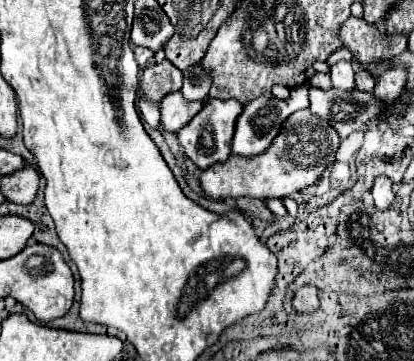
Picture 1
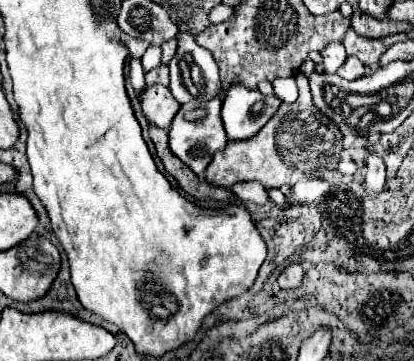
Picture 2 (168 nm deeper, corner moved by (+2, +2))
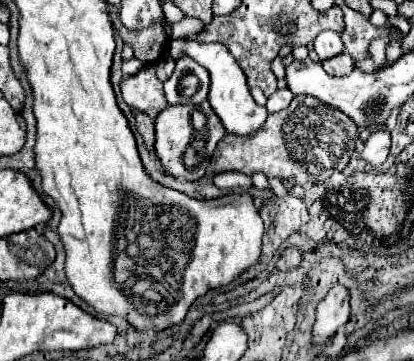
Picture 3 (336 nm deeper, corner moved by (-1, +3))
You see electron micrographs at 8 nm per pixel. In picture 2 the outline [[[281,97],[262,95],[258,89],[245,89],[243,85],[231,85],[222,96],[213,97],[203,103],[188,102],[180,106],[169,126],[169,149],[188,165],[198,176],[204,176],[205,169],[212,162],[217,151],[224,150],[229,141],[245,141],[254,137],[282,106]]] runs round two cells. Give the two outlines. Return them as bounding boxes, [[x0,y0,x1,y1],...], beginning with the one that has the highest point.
[[221,85,282,141],[169,96,228,176]]

